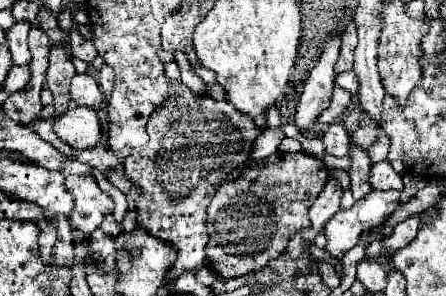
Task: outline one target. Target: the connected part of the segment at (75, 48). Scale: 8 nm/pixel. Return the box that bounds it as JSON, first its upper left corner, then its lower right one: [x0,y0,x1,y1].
[70,22,98,62]

